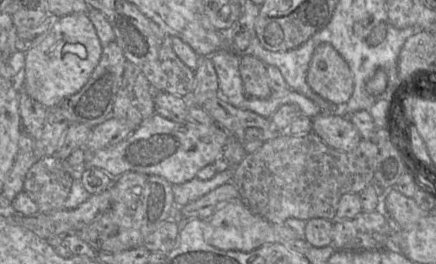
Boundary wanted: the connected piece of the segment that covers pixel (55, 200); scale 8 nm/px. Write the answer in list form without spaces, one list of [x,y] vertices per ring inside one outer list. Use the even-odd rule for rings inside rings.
[[[46,156],[38,159],[28,170],[24,191],[37,204],[40,214],[49,214],[65,209],[72,181],[62,161],[55,156]]]

